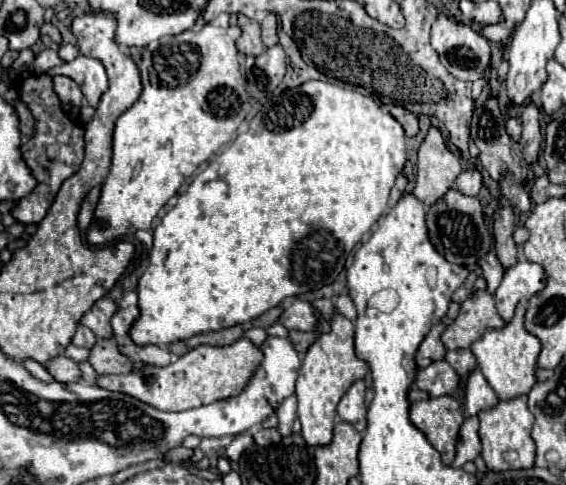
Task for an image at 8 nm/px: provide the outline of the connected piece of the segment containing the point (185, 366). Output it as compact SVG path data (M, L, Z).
M240 338L228 346L198 346L176 362L158 368L158 366L136 366L132 372L122 376L98 376L96 384L100 388L128 394L140 402L146 402L164 412L182 412L188 408L212 404L216 400L224 400L242 392L248 384L250 376L258 368L262 360L262 352L248 340Z

